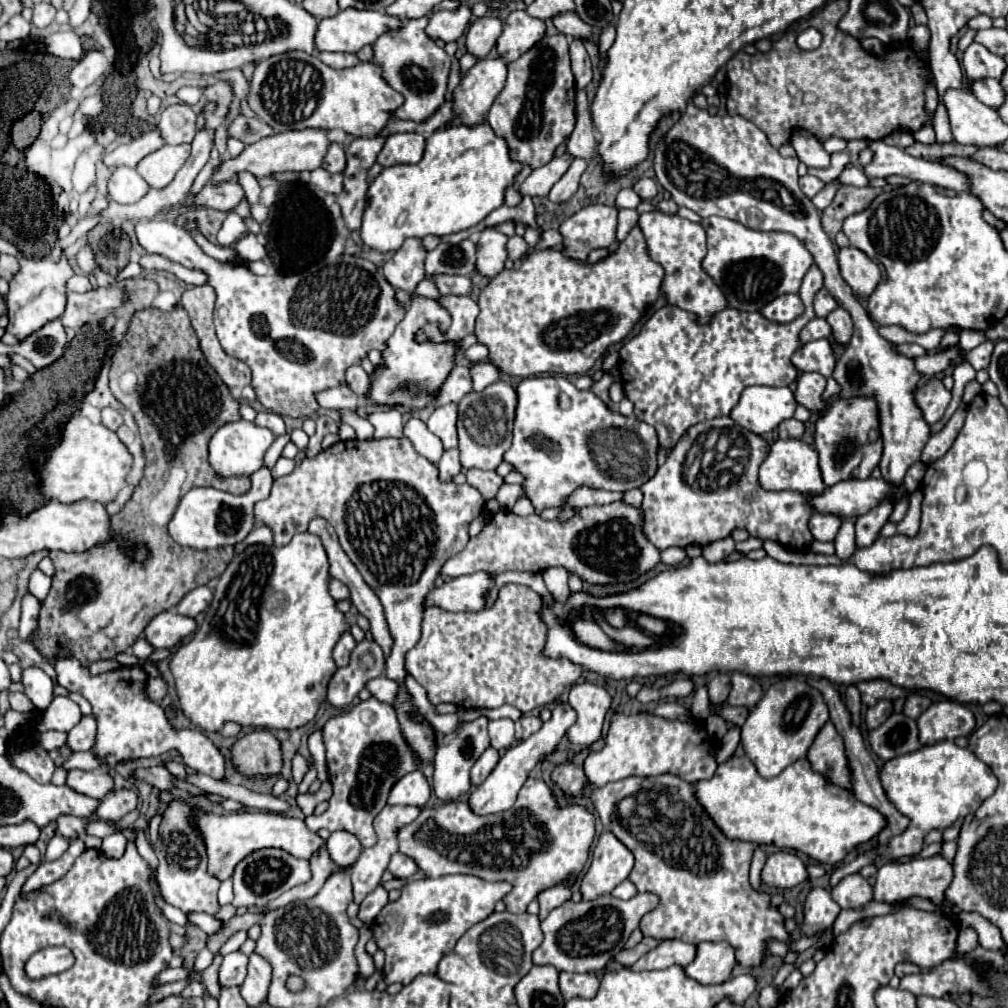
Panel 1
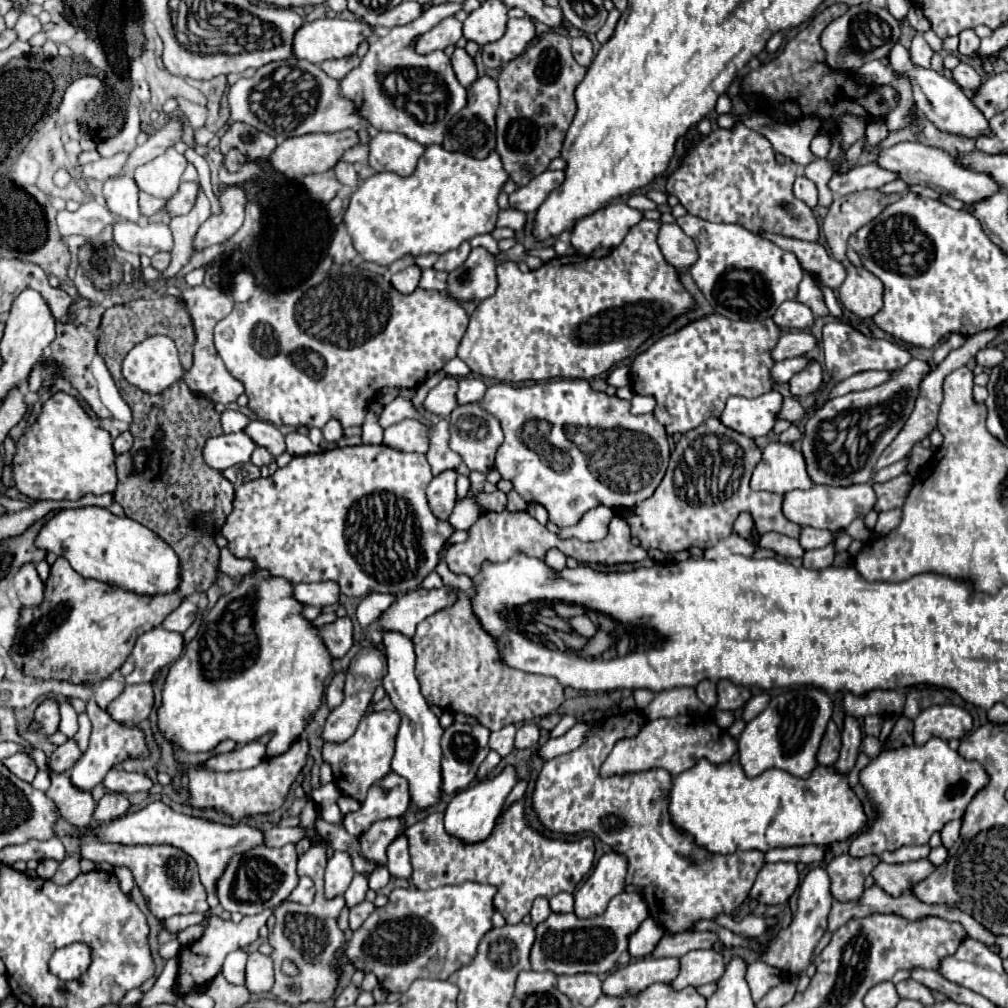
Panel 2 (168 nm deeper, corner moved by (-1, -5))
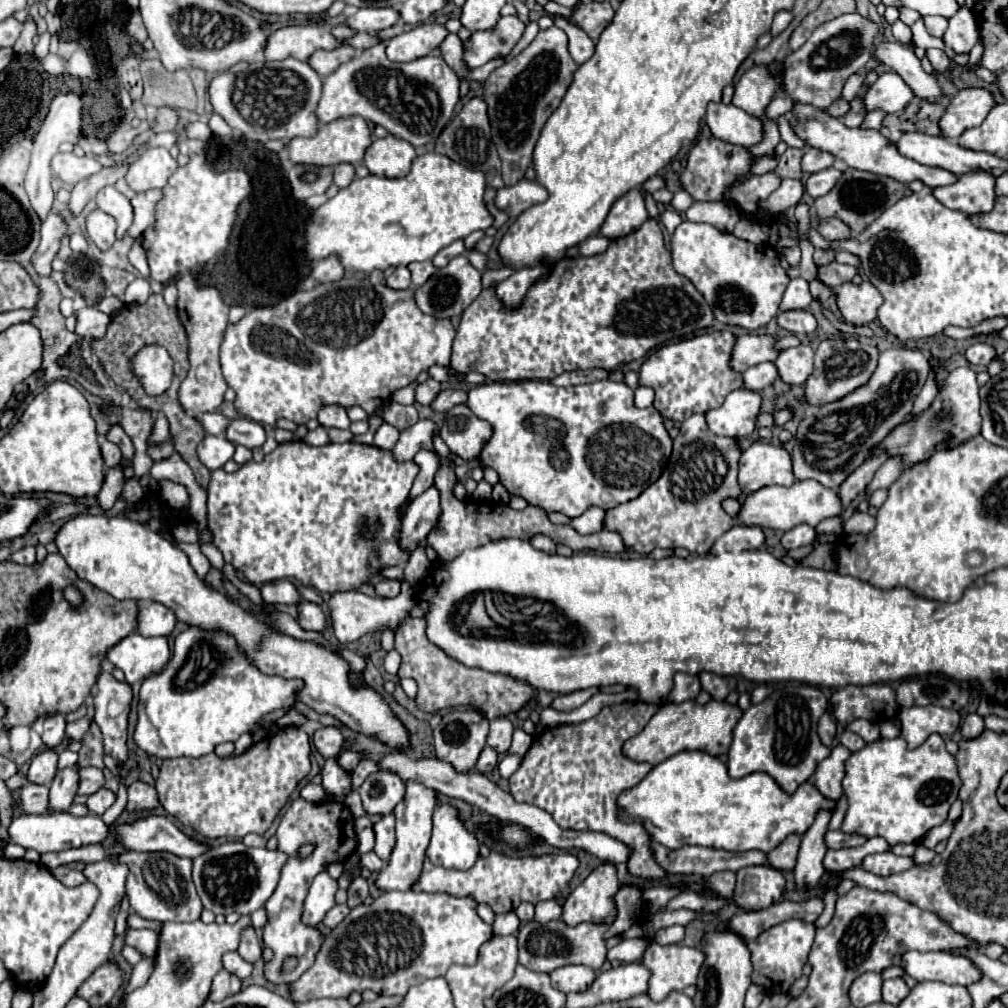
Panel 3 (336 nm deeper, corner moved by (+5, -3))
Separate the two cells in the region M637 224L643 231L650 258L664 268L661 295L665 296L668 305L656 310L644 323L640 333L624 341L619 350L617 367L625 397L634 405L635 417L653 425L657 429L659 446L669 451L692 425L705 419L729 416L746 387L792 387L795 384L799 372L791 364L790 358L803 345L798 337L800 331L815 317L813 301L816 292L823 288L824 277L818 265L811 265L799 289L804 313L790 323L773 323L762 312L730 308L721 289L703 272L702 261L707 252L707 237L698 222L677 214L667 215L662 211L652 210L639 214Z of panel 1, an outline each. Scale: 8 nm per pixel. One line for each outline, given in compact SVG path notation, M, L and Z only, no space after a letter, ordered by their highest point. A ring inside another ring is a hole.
M652 210L639 214L637 224L643 231L650 258L664 268L661 295L665 296L668 304L697 314L701 322L707 322L718 310L729 306L721 289L703 272L702 261L707 252L707 237L698 222L677 214L667 215Z
M811 265L799 289L805 311L790 323L773 323L766 319L762 312L738 311L729 306L718 310L718 313L707 322L701 322L697 314L668 304L650 316L640 333L624 341L623 347L619 350L620 360L617 367L620 370L625 397L632 401L635 417L657 429L659 446L669 451L692 425L705 419L729 416L730 410L738 403L738 398L746 387L792 387L799 372L791 364L790 358L795 350L803 345L798 335L815 317L813 301L816 292L823 288L823 284L822 271L818 265Z

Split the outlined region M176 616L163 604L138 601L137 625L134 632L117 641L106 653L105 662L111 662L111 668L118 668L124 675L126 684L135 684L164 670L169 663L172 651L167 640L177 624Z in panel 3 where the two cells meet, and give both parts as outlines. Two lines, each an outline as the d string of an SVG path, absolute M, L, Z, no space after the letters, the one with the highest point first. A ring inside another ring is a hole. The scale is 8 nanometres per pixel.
M138 601L135 631L146 637L169 637L177 624L176 616L163 604Z
M131 632L108 650L105 662L123 672L126 684L135 684L164 670L172 654L167 640Z

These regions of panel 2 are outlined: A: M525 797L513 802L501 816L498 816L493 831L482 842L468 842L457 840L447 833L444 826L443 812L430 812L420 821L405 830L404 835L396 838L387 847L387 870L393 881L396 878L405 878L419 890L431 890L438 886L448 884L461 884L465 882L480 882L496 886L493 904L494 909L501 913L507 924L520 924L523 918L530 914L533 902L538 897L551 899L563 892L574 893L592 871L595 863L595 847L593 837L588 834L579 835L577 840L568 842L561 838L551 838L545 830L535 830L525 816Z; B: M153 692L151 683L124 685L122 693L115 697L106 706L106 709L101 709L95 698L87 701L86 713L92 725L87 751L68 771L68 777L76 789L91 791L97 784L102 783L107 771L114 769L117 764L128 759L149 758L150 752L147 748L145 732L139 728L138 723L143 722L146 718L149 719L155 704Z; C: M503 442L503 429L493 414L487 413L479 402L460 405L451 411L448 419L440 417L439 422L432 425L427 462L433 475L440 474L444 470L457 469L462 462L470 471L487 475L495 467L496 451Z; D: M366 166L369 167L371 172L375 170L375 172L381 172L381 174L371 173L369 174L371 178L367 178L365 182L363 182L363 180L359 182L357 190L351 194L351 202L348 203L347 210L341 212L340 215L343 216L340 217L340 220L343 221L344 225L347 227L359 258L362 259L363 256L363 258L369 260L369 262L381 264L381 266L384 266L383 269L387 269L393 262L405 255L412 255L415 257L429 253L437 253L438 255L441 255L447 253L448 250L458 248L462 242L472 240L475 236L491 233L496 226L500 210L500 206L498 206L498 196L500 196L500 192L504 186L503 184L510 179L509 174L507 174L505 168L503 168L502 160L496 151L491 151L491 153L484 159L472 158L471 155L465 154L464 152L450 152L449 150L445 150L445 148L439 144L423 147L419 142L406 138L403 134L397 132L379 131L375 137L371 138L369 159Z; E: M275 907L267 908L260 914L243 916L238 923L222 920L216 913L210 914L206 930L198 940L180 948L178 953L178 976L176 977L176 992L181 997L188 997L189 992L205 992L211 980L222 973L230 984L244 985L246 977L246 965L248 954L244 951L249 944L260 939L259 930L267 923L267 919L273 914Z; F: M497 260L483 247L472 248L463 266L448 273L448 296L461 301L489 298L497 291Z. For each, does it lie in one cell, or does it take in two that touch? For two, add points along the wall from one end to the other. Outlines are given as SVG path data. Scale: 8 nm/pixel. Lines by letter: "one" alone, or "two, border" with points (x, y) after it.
A: two, border (404, 834), (407, 840), (407, 851), (412, 870), (409, 880)
B: two, border (106, 709), (116, 721), (128, 721), (137, 724)
C: two, border (448, 419), (448, 445), (462, 461)
D: two, border (425, 147), (414, 169), (408, 175), (401, 176), (394, 171), (381, 172)
E: two, border (243, 949), (233, 950), (224, 958), (221, 967), (222, 972)
F: one

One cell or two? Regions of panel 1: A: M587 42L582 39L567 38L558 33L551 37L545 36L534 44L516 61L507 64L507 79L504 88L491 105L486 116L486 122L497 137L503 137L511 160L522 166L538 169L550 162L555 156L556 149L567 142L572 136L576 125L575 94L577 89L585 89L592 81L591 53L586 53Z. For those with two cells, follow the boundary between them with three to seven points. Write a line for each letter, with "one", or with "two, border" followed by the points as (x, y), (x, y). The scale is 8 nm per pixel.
A: two, border (570, 39), (568, 42), (568, 53), (574, 85), (577, 88)

